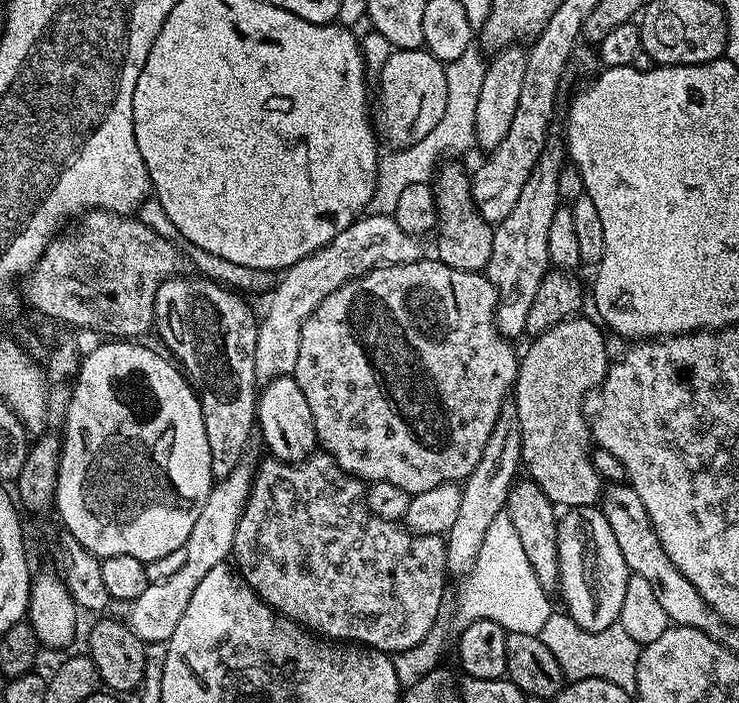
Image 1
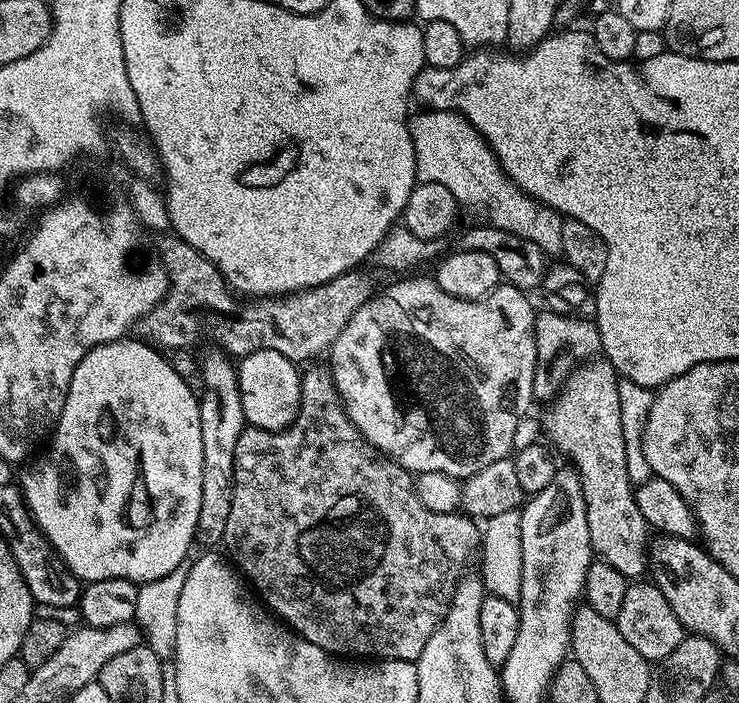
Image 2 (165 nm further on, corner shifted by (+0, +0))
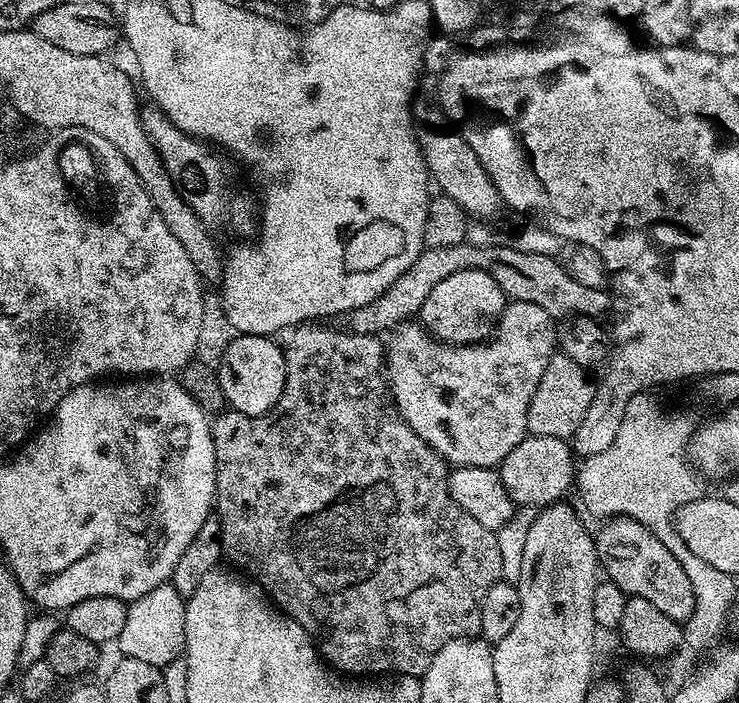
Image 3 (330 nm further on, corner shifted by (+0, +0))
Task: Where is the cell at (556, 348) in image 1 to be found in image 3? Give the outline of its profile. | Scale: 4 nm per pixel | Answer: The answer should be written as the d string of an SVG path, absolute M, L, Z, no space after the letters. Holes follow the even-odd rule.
M614 516L611 519L605 519L599 526L601 526L600 533L597 531L594 539L596 541L596 559L603 575L605 572L608 575L605 577L611 583L619 586L628 597L646 598L646 602L651 602L655 608L662 610L662 614L666 614L666 618L677 622L690 618L690 614L694 611L693 587L690 586L690 581L686 578L681 563L670 554L670 550L646 526L630 517Z

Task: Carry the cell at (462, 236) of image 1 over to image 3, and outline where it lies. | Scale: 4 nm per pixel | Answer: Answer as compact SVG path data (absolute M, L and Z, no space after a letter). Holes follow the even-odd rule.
M458 270L434 286L434 291L422 302L418 320L437 340L446 344L478 344L492 335L500 315L504 313L504 292L482 270Z

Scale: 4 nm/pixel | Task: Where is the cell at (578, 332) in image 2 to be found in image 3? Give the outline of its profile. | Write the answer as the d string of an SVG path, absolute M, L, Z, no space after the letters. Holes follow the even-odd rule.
M559 354L552 356L546 374L542 374L542 382L538 382L538 390L534 390L534 398L530 398L530 410L526 414L528 435L568 440L578 426L582 426L582 418L586 418L586 410L590 410L595 393L593 377L584 372L578 362Z

